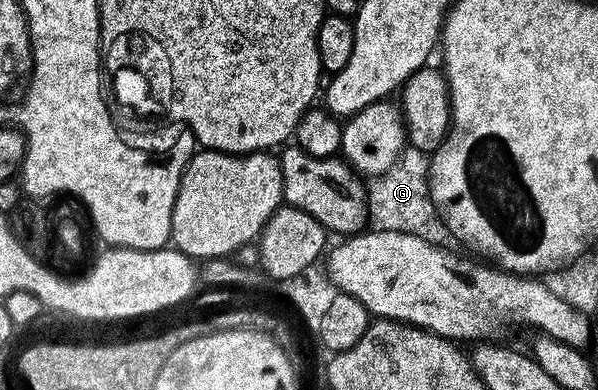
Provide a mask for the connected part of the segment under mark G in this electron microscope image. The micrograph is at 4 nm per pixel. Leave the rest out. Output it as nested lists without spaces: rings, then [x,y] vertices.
[[[413,146],[403,149],[396,163],[371,181],[367,191],[367,213],[385,232],[396,230],[397,233],[415,234],[429,244],[449,249],[455,238],[444,226],[430,198],[429,170],[429,157],[424,152]]]

